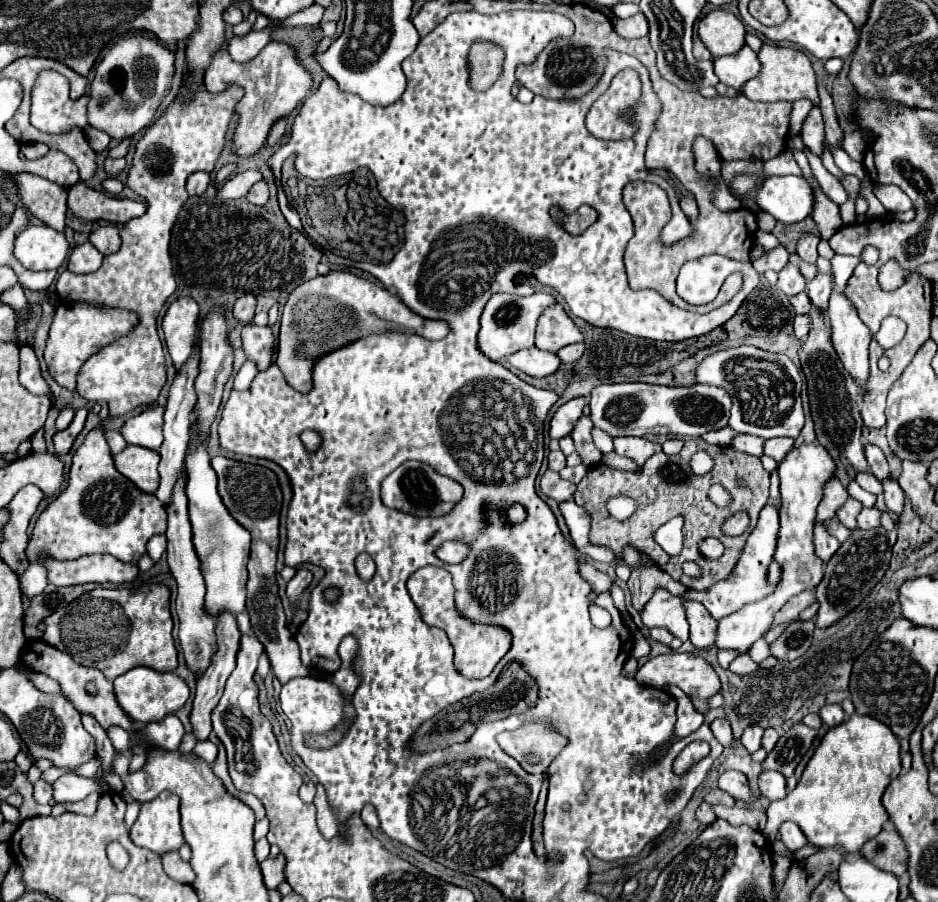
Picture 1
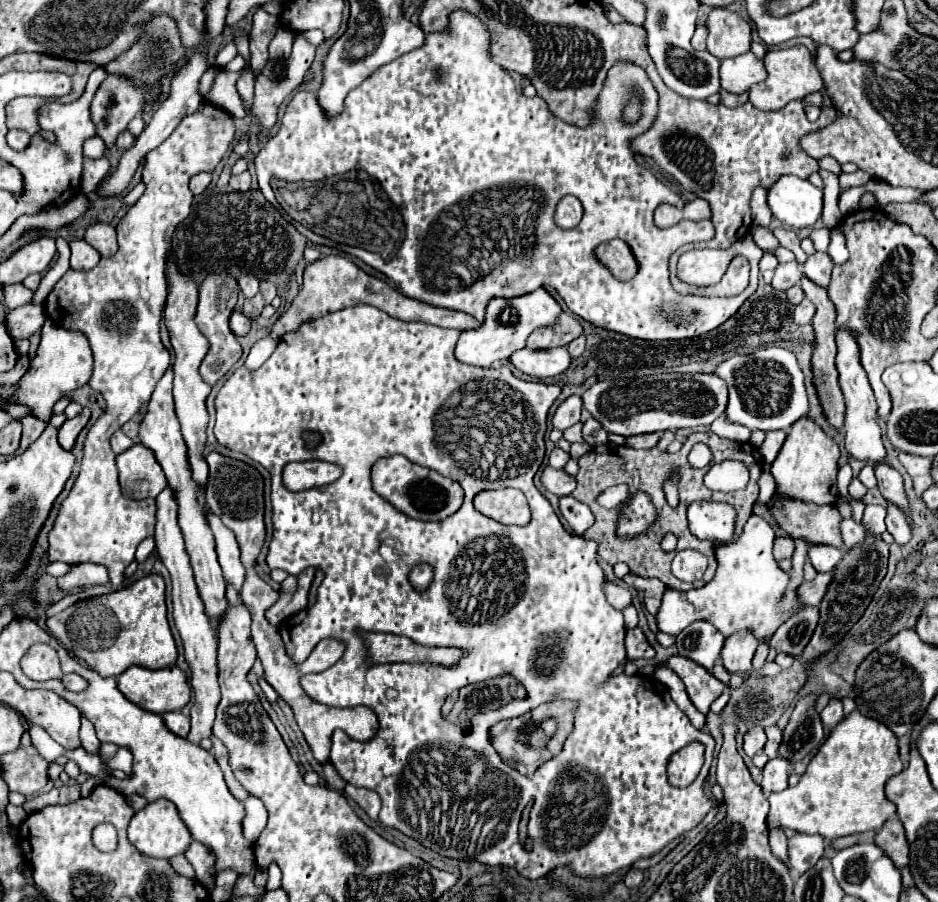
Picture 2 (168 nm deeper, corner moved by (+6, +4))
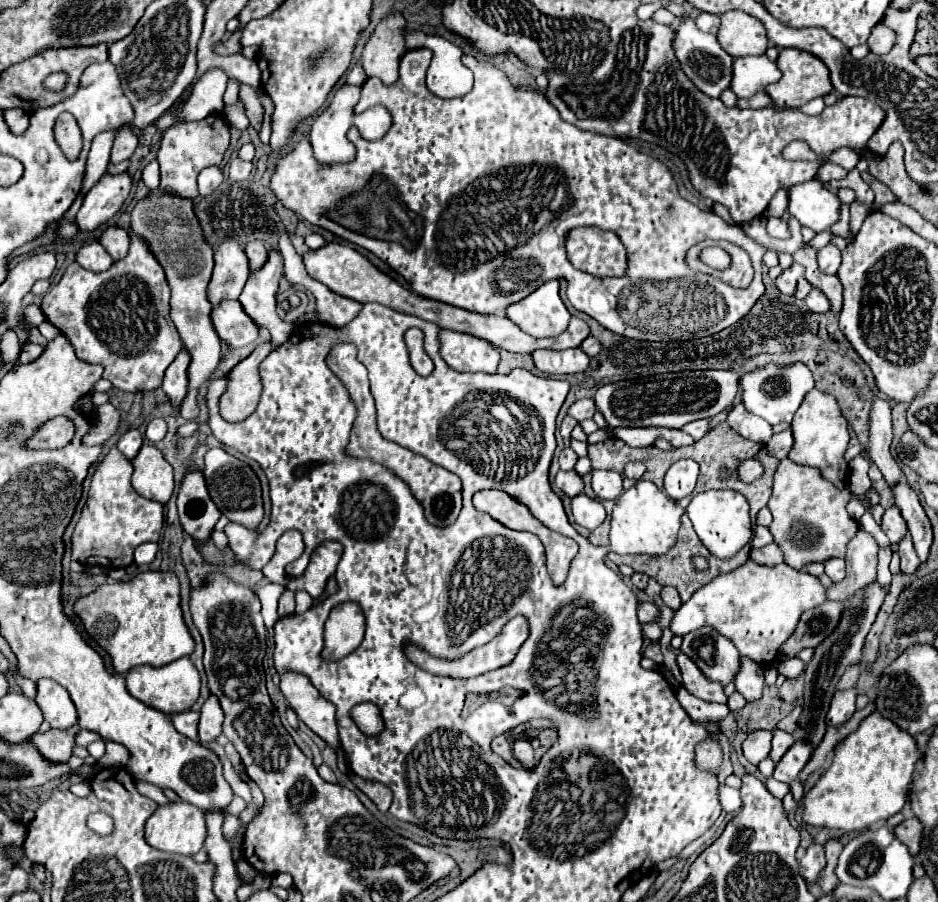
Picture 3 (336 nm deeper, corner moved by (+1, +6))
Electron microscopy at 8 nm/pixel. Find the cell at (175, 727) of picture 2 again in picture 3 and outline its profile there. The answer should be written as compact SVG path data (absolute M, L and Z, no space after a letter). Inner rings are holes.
M186 710L186 712L174 714L172 724L180 734L184 734L184 736L188 736L192 740L198 740L198 712Z

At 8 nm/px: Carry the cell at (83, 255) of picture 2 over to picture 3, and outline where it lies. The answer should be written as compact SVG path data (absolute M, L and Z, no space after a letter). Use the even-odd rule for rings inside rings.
M92 242L92 244L82 246L78 256L76 256L76 262L82 268L92 270L92 272L102 272L102 270L108 270L112 266L112 258L100 242Z

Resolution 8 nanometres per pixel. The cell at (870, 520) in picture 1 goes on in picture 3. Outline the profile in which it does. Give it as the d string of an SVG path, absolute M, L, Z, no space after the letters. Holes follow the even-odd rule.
M890 506L890 508L884 512L882 530L884 530L884 534L890 538L892 544L898 544L898 542L908 534L906 520L902 518L902 514L900 514L900 510L898 510L896 506Z

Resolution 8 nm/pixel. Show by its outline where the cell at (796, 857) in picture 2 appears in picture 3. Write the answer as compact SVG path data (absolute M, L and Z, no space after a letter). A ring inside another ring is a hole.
M812 844L806 850L806 856L800 860L800 876L806 878L810 884L816 884L820 872L824 870L826 858L824 858L824 848L820 844Z

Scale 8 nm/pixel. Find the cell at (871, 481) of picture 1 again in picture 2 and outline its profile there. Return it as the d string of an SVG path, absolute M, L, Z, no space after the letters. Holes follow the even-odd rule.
M865 464L865 466L861 468L861 472L857 474L857 478L859 478L867 488L875 488L875 486L877 486L877 480L875 480L873 466L871 466L871 464Z

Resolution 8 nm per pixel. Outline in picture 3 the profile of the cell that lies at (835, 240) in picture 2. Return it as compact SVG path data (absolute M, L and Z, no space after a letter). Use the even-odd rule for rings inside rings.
M858 200L850 204L850 230L856 234L864 222L864 218L870 214L870 208Z

